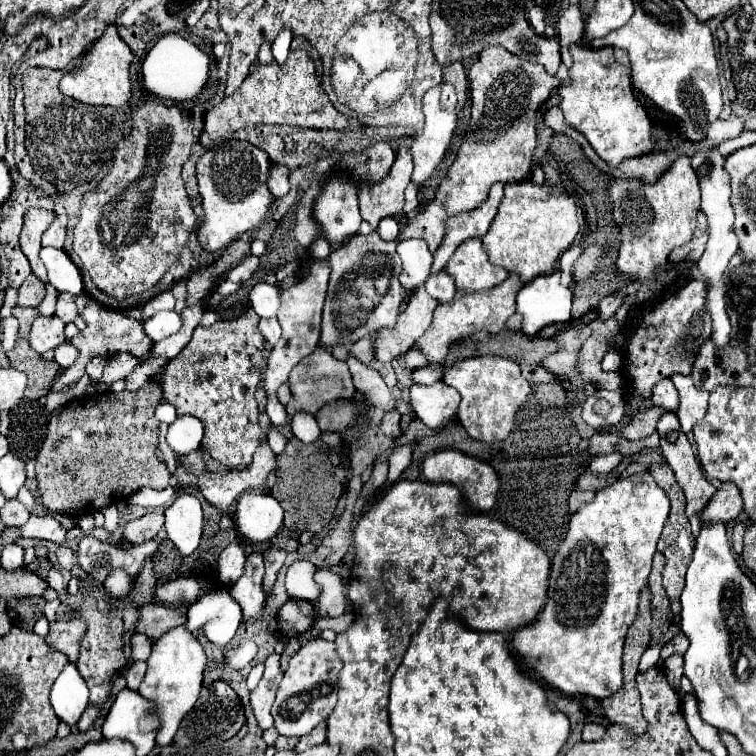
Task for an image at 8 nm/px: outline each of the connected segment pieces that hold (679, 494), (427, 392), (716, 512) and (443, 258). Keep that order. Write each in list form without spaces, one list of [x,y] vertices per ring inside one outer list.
[[[655,465],[655,467],[651,469],[651,475],[653,475],[655,483],[657,483],[657,485],[667,493],[667,497],[671,499],[669,518],[663,527],[657,549],[665,555],[665,561],[667,561],[667,563],[665,563],[665,571],[663,571],[663,585],[665,585],[665,589],[667,589],[667,595],[669,595],[671,599],[679,599],[679,597],[681,597],[681,591],[683,591],[683,587],[685,587],[685,571],[687,571],[687,567],[689,567],[689,563],[691,563],[695,547],[695,539],[693,539],[693,535],[691,535],[689,519],[687,519],[687,515],[685,515],[686,499],[683,489],[677,485],[675,473],[671,471],[669,465]]]
[[[437,381],[433,385],[411,385],[409,403],[415,411],[415,415],[431,429],[437,429],[439,425],[445,425],[451,421],[459,407],[459,393],[445,385],[443,381]]]
[[[723,483],[723,487],[711,497],[709,505],[699,513],[701,525],[713,525],[713,523],[729,523],[733,521],[743,509],[743,501],[739,495],[737,485]]]
[[[495,185],[489,193],[489,201],[485,201],[485,205],[481,205],[475,211],[467,211],[467,213],[461,213],[457,217],[447,219],[447,233],[445,233],[441,247],[435,253],[431,273],[443,271],[445,263],[451,259],[453,251],[463,241],[467,241],[471,237],[485,237],[485,233],[487,233],[487,229],[497,213],[497,205],[499,205],[501,197],[503,197],[503,185]]]

